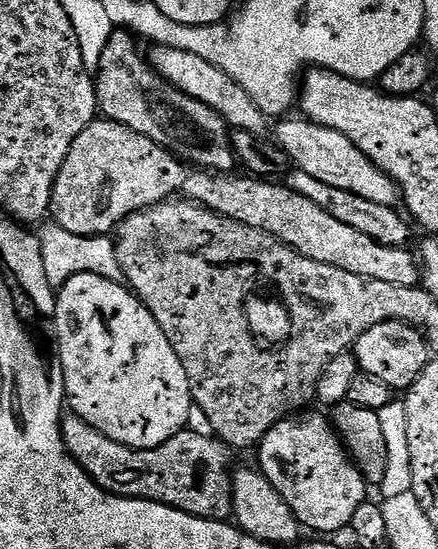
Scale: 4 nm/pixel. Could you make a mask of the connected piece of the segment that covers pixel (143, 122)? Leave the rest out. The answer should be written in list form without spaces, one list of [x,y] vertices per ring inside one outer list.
[[[112,30],[108,43],[101,53],[100,63],[94,72],[95,96],[99,102],[98,114],[104,119],[112,119],[115,123],[133,129],[133,133],[141,133],[141,137],[149,137],[157,145],[161,145],[169,153],[173,153],[184,163],[196,168],[206,169],[212,173],[231,173],[236,170],[237,160],[231,152],[229,126],[218,113],[194,100],[167,82],[151,67],[144,52],[139,52],[140,44],[130,31]]]

